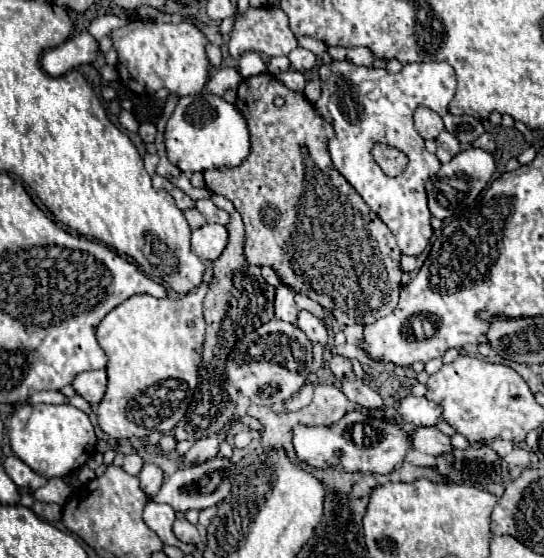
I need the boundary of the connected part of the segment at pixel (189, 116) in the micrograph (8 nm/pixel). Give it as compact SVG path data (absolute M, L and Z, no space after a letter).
M212 93L182 97L164 129L164 145L170 163L184 173L240 165L250 153L250 135L240 111Z

